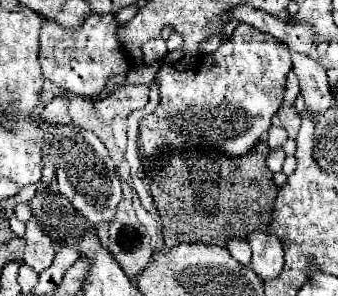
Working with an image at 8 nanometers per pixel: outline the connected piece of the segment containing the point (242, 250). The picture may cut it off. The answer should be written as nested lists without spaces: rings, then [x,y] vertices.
[[[229,238],[227,244],[225,244],[227,252],[237,260],[241,262],[243,266],[247,266],[251,262],[251,248],[247,244],[247,240],[235,240],[235,238]]]

